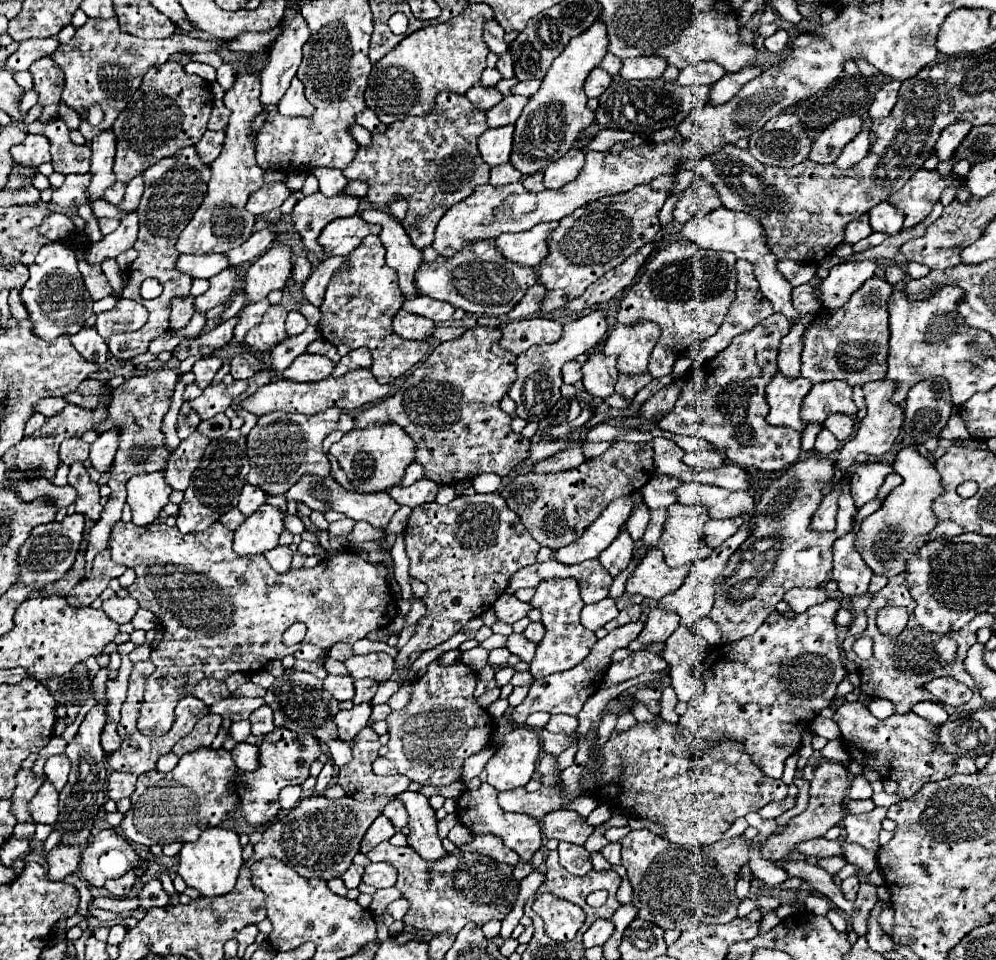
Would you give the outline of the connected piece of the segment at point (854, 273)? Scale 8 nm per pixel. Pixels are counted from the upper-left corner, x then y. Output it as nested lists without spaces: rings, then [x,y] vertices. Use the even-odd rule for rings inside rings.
[[[862,260],[862,262],[846,262],[830,268],[828,276],[820,284],[820,300],[826,308],[842,308],[850,296],[874,276],[876,262]]]

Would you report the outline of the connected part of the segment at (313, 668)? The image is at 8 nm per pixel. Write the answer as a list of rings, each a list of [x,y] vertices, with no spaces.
[[[298,660],[298,662],[296,662],[296,666],[294,666],[294,670],[310,672],[310,674],[314,674],[316,678],[322,678],[322,680],[328,676],[328,672],[324,670],[324,666],[322,666],[322,664],[318,664],[318,662],[304,662],[304,660]]]

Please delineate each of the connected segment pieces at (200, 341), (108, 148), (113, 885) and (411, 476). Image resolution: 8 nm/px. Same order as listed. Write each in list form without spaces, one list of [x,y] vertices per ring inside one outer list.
[[[238,316],[222,322],[220,326],[216,326],[212,332],[208,334],[200,334],[198,338],[194,340],[182,340],[178,344],[178,348],[172,352],[178,360],[184,360],[188,358],[190,354],[200,354],[200,356],[210,356],[214,350],[222,348],[230,338],[232,338],[232,332],[234,332],[234,326],[238,322]]]
[[[104,130],[90,142],[92,148],[92,182],[88,186],[90,202],[100,200],[104,190],[116,182],[112,166],[114,166],[114,152],[116,152],[116,136],[112,130]]]
[[[130,872],[130,874],[124,874],[122,878],[108,880],[104,888],[106,888],[106,890],[112,894],[112,896],[124,898],[124,896],[128,896],[128,894],[132,892],[132,888],[134,888],[134,882],[136,882],[136,876],[134,876],[134,872]]]
[[[412,462],[412,466],[406,468],[406,476],[404,476],[402,484],[404,484],[404,486],[412,486],[412,484],[414,484],[416,480],[420,480],[420,478],[424,478],[424,468],[422,468],[420,464]]]

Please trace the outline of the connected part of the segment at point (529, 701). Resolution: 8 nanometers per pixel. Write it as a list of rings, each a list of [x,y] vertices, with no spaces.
[[[636,622],[636,624],[626,624],[626,626],[620,626],[620,628],[614,628],[612,632],[608,632],[606,638],[598,640],[590,654],[584,658],[582,664],[578,664],[574,670],[568,670],[568,672],[558,672],[558,674],[550,674],[542,680],[534,680],[530,684],[530,692],[528,696],[524,698],[522,704],[518,704],[516,708],[512,708],[512,720],[516,724],[526,724],[526,718],[532,714],[532,712],[548,712],[548,714],[572,714],[576,716],[584,702],[602,686],[602,678],[610,666],[610,656],[614,654],[614,650],[618,648],[626,648],[640,632],[642,632],[642,626],[644,622]]]

